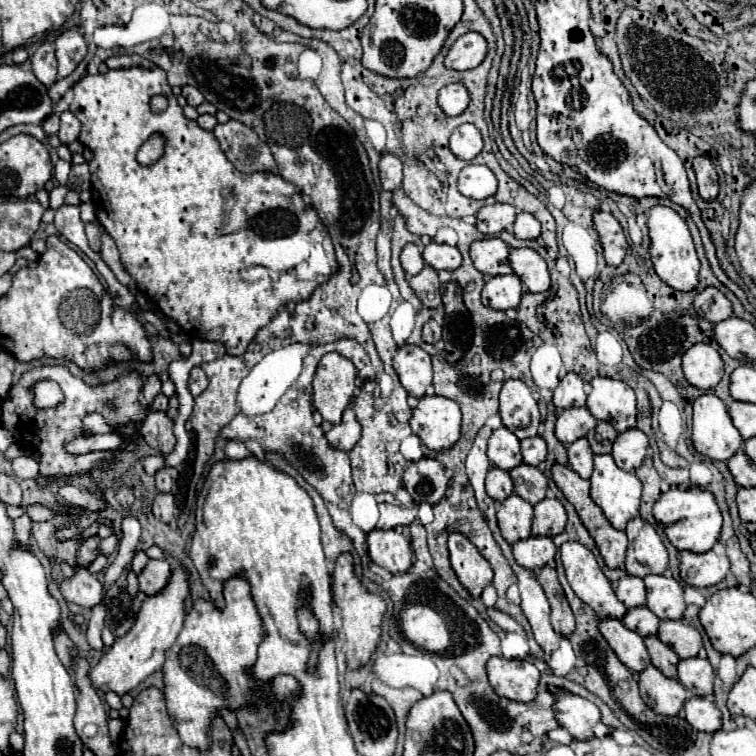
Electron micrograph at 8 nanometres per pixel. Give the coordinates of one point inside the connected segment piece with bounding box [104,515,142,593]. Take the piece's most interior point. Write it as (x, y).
(131, 529)

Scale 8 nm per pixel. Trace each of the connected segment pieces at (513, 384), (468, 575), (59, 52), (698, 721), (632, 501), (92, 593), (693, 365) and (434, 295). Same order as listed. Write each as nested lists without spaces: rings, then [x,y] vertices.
[[[510,379],[500,391],[500,417],[506,429],[510,429],[520,441],[534,437],[540,425],[538,403],[532,391],[520,379]]]
[[[450,533],[448,551],[458,581],[472,597],[480,597],[482,589],[492,583],[492,567],[488,561],[484,561],[484,557],[476,553],[476,547],[466,537],[460,537],[460,533]]]
[[[70,29],[70,31],[64,31],[56,43],[56,59],[58,59],[58,75],[60,77],[68,77],[76,67],[78,63],[84,59],[86,55],[86,41],[84,37],[76,31],[76,29]]]
[[[692,697],[684,705],[686,721],[696,731],[716,733],[722,729],[722,713],[712,697]]]
[[[594,455],[594,473],[590,477],[590,497],[592,501],[602,509],[604,517],[610,521],[610,525],[618,531],[626,529],[626,523],[634,517],[638,517],[638,509],[640,509],[640,493],[642,493],[642,485],[640,479],[634,473],[622,471],[614,459],[610,455]]]
[[[76,569],[76,573],[68,579],[60,581],[60,591],[66,601],[72,601],[80,607],[94,607],[102,601],[102,583],[88,571]]]
[[[696,343],[682,355],[682,371],[690,385],[706,391],[722,379],[724,363],[716,349],[706,343]]]
[[[424,265],[424,269],[418,275],[408,277],[408,285],[416,293],[416,297],[422,301],[424,307],[436,309],[440,305],[442,301],[440,281],[438,281],[438,273],[430,265]]]

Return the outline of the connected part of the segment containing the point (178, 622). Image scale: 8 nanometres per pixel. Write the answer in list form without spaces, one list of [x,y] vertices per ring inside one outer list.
[[[186,569],[172,571],[172,577],[166,589],[154,597],[148,597],[142,603],[142,609],[136,615],[134,627],[124,637],[116,639],[114,645],[102,655],[102,659],[90,669],[88,677],[96,691],[102,691],[102,693],[114,691],[118,695],[124,695],[130,689],[134,689],[140,681],[144,681],[150,673],[162,669],[164,653],[174,645],[184,623],[186,595],[188,595],[188,571]]]

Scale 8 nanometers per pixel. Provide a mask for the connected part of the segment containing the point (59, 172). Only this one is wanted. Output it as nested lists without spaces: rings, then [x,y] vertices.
[[[62,159],[56,161],[56,165],[54,165],[54,179],[56,179],[60,185],[64,185],[64,183],[68,181],[70,167],[72,167],[72,165],[70,165],[68,161],[62,161]]]

